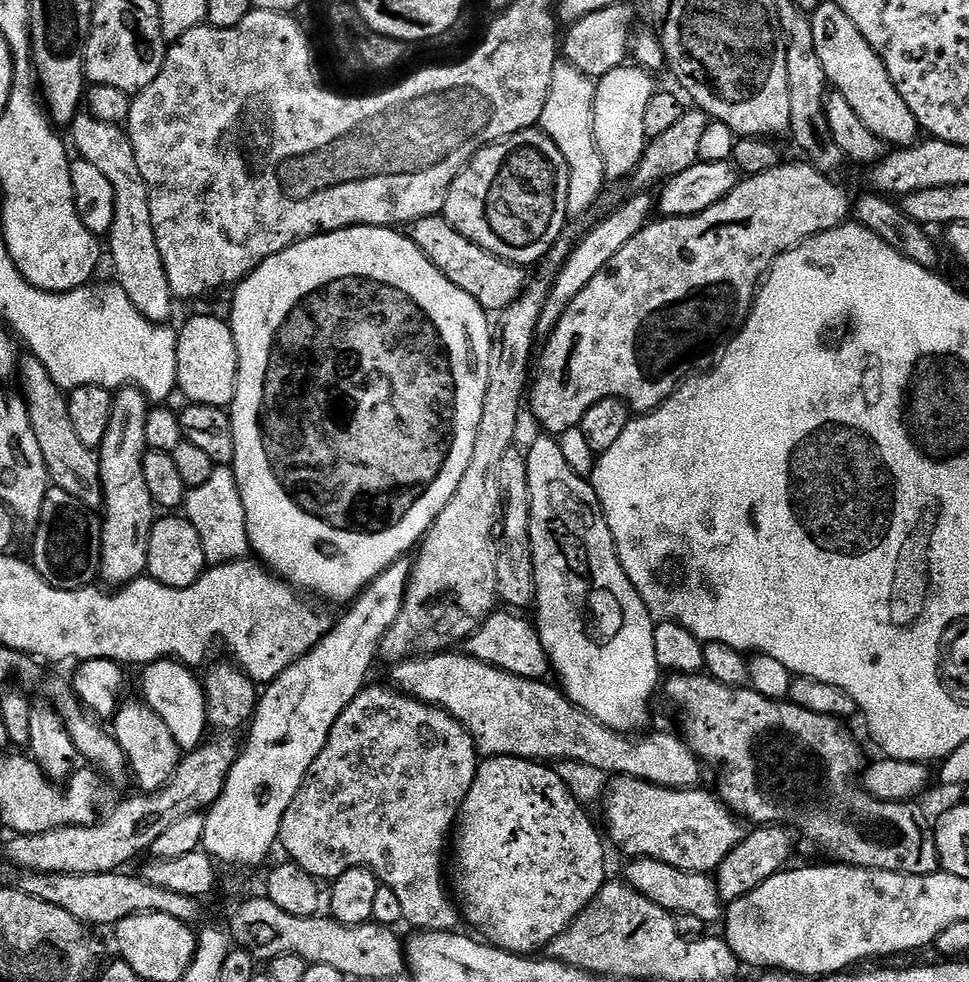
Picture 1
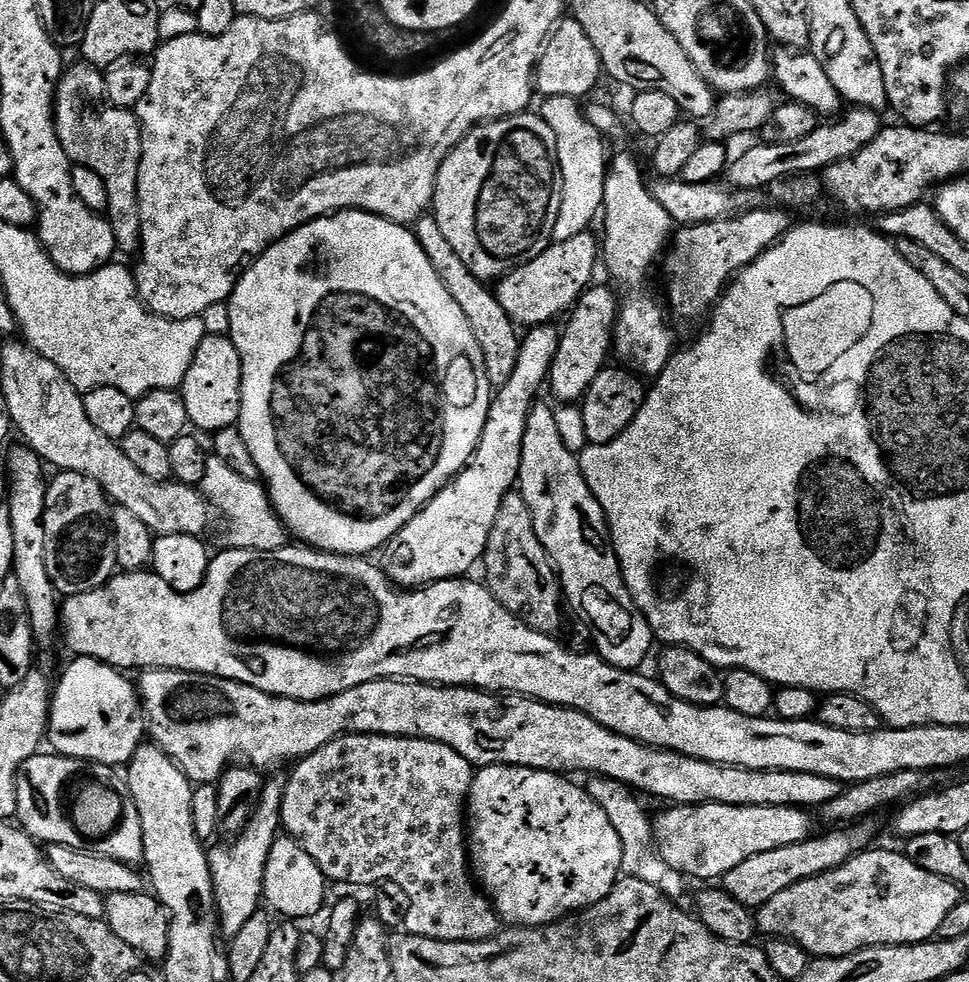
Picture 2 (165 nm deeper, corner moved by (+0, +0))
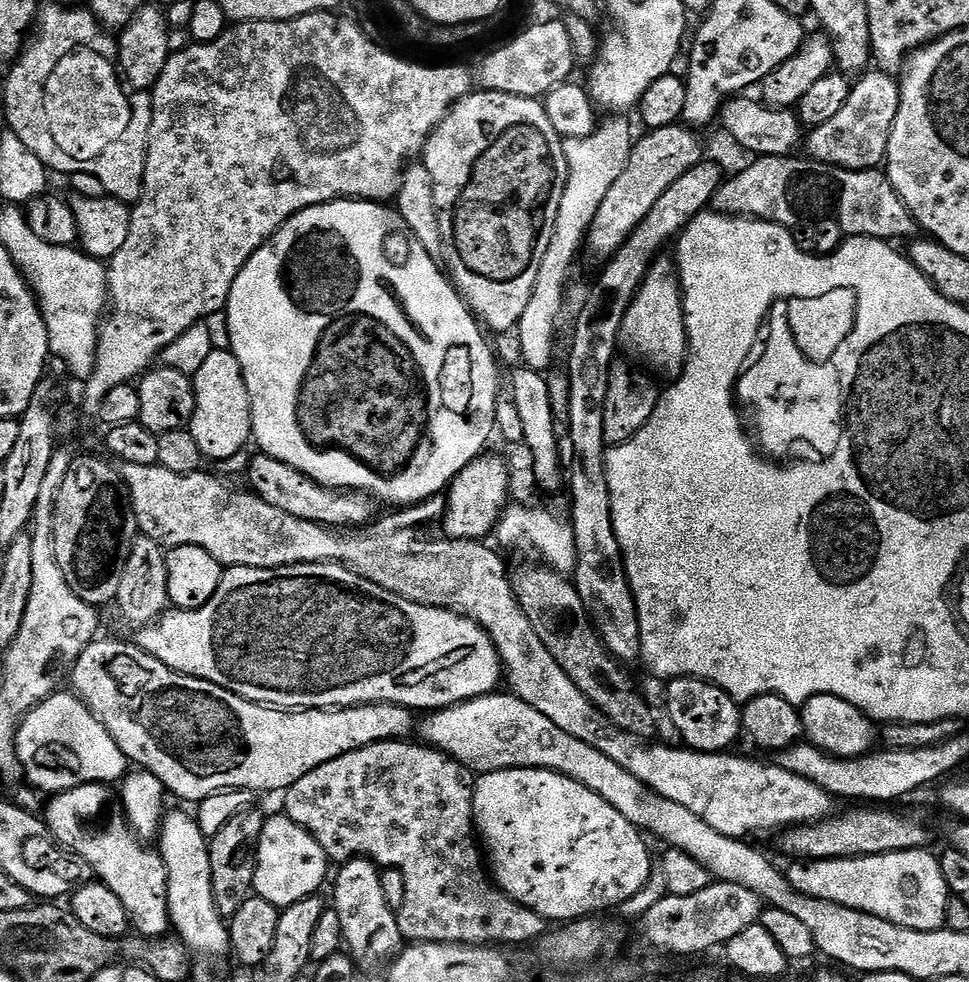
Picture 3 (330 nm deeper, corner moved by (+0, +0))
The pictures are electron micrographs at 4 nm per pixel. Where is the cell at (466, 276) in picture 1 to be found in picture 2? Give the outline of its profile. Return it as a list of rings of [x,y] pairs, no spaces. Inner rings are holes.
[[[591,231],[580,232],[569,240],[553,242],[538,258],[500,277],[494,288],[496,301],[516,325],[525,329],[539,328],[551,325],[555,316],[571,313],[577,300],[593,283],[596,264],[598,268],[602,248],[592,235]]]

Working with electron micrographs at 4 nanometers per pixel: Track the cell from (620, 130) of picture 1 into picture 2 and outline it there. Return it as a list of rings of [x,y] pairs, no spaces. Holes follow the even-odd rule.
[[[620,152],[611,157],[610,167],[608,169],[608,176],[604,180],[604,207],[602,209],[602,221],[604,220],[604,240],[602,236],[602,264],[608,267],[608,272],[613,276],[614,279],[617,280],[618,283],[624,287],[624,296],[622,292],[622,299],[618,304],[618,315],[616,317],[616,331],[614,333],[614,356],[616,356],[621,365],[627,368],[629,372],[636,373],[637,376],[641,378],[655,378],[659,376],[660,371],[663,370],[664,367],[667,366],[669,360],[672,359],[674,355],[674,347],[672,348],[672,332],[668,329],[668,320],[669,317],[666,315],[666,308],[663,303],[660,304],[658,301],[652,297],[652,292],[648,289],[648,275],[652,272],[652,267],[657,267],[658,261],[663,257],[669,243],[670,237],[674,232],[674,225],[672,219],[670,218],[670,214],[666,214],[666,210],[662,210],[662,206],[658,206],[658,202],[655,198],[652,197],[651,187],[646,183],[644,185],[644,180],[640,177],[640,164],[635,160],[634,157],[631,156],[628,152]]]

